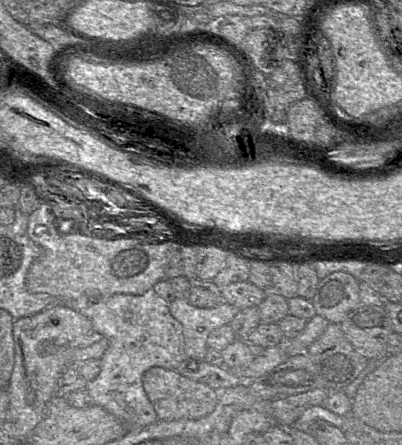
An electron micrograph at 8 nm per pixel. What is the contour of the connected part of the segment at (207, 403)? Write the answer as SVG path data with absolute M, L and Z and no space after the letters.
M151 367L146 370L142 376L142 384L158 420L164 421L203 418L213 412L220 395L220 392L205 383L194 381L175 370L162 367Z

